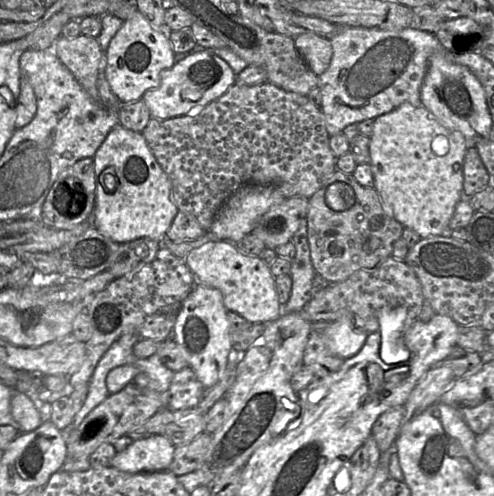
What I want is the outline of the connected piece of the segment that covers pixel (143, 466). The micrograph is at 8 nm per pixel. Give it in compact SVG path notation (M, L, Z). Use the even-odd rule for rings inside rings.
M153 434L134 440L127 448L117 452L111 466L128 473L153 472L167 470L173 460L175 445L165 436Z

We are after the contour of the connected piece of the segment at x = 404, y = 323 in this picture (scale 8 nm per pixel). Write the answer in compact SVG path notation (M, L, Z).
M405 305L383 310L379 319L381 335L380 357L386 364L404 363L410 352L404 345L406 331L415 322Z

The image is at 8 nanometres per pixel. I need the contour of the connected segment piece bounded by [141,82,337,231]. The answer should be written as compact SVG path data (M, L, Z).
M268 82L261 85L234 84L222 96L211 101L204 107L197 109L191 114L170 119L151 118L141 134L144 136L148 147L157 162L171 180L172 199L178 208L178 211L192 214L205 231L209 230L218 210L226 200L243 185L256 184L273 186L285 198L294 196L309 198L322 187L337 169L337 158L334 156L330 148L330 136L327 132L325 117L321 109L311 103L307 96L285 91Z

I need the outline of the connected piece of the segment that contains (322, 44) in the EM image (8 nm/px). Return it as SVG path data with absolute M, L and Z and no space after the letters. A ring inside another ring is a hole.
M301 34L293 39L297 51L309 69L317 76L324 73L333 55L329 39L315 34Z

